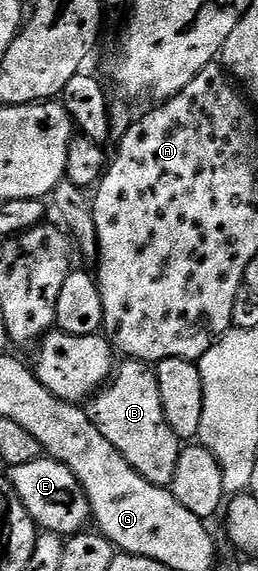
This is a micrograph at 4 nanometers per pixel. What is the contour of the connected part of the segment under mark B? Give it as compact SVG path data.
M126 358L124 362L114 370L111 381L88 400L89 420L144 479L156 487L168 488L173 481L175 461L179 461L182 440L163 417L156 370L139 359Z

